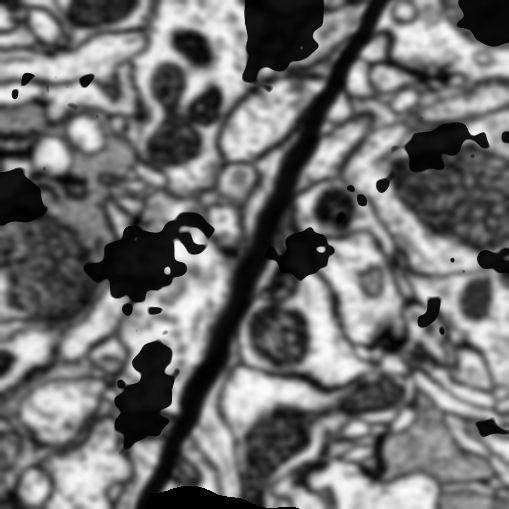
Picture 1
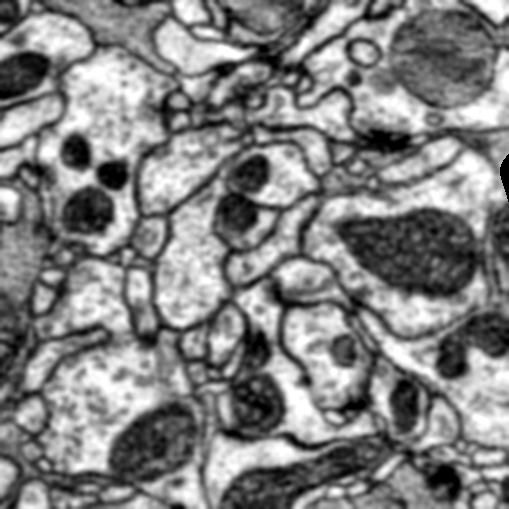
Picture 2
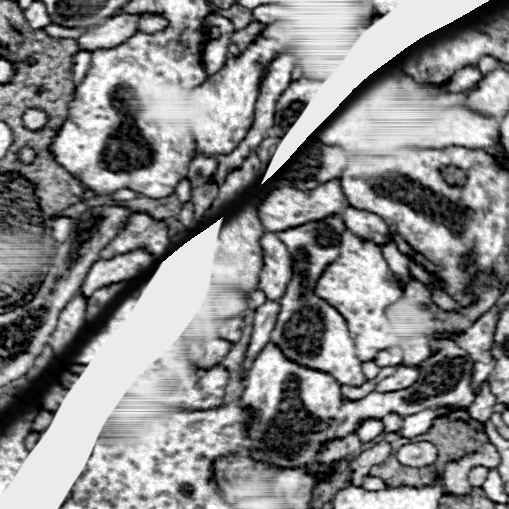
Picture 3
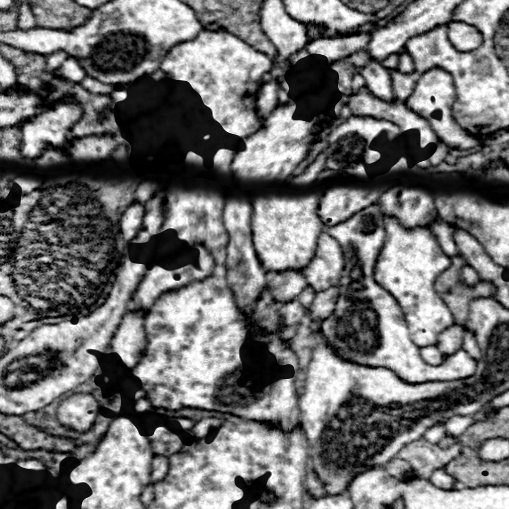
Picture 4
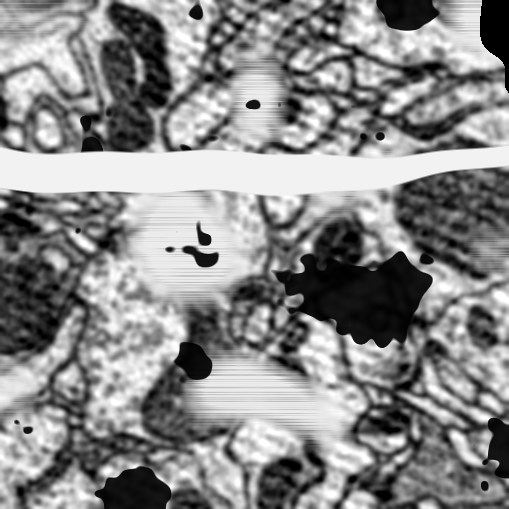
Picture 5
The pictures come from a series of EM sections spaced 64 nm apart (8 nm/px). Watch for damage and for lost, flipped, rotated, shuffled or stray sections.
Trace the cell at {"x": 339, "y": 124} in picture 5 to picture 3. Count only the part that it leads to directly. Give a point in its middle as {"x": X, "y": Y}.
{"x": 292, "y": 206}

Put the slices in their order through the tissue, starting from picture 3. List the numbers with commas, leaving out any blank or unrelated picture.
3, 4, 2, 1, 5

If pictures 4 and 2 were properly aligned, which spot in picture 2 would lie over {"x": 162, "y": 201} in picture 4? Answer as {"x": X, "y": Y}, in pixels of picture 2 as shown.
{"x": 62, "y": 288}

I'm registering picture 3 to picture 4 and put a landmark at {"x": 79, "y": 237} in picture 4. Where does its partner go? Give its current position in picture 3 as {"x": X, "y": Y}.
{"x": 14, "y": 234}

